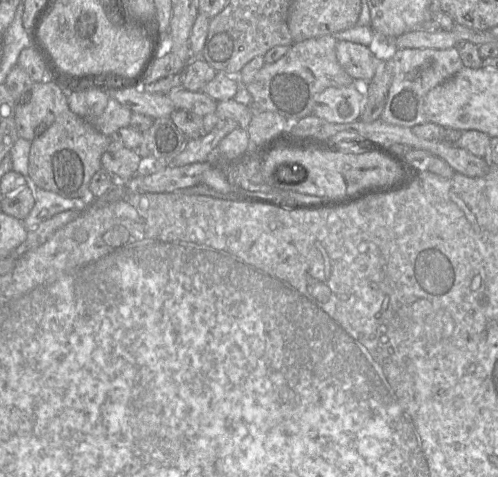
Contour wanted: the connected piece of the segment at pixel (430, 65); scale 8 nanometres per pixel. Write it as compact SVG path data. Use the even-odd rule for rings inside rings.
M457 46L448 49L398 49L394 56L386 61L386 64L392 75L392 82L380 119L388 124L407 128L429 122L424 112L426 94L464 67Z

